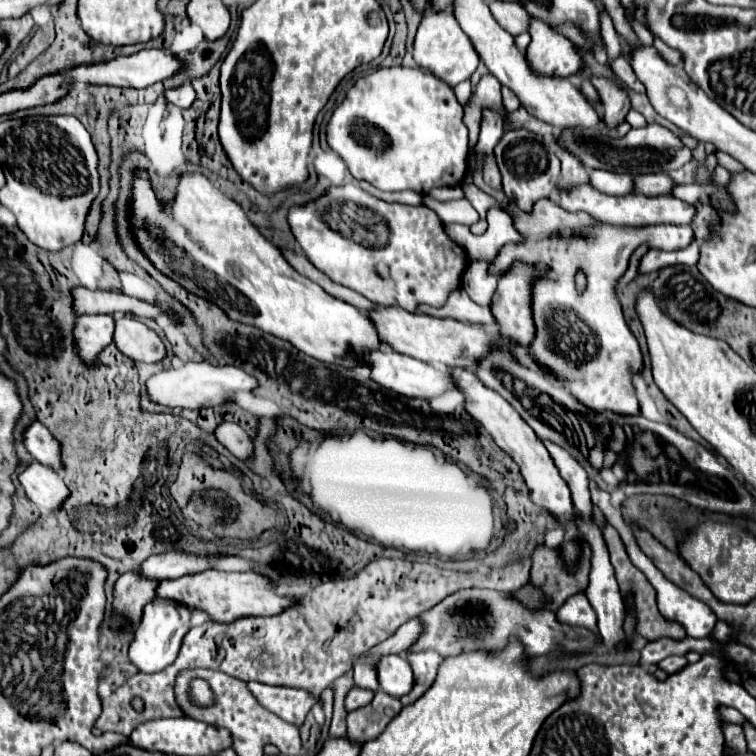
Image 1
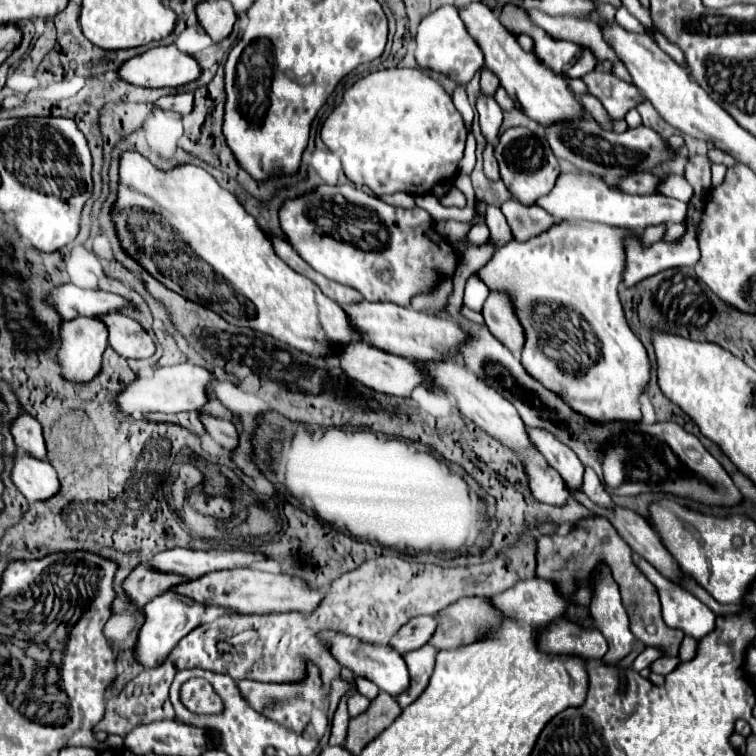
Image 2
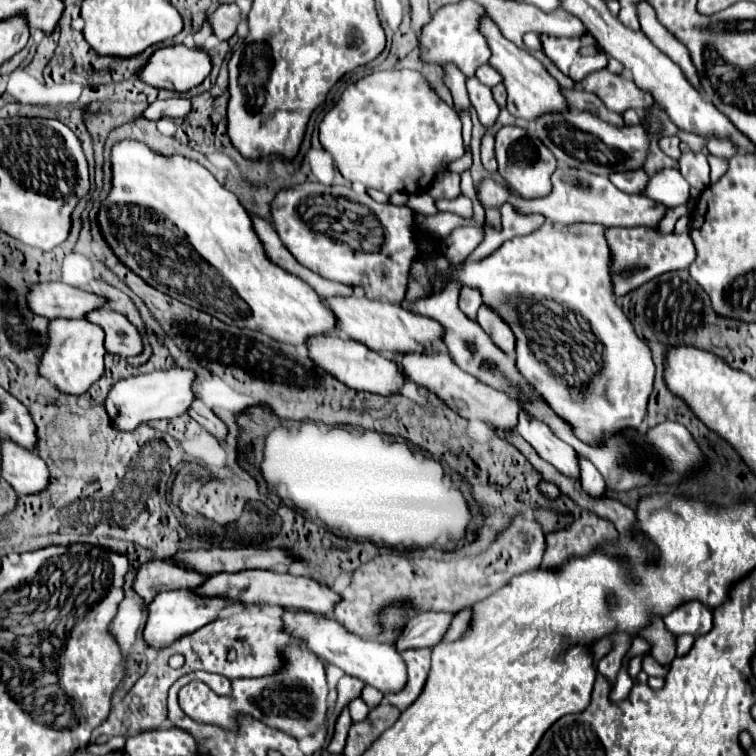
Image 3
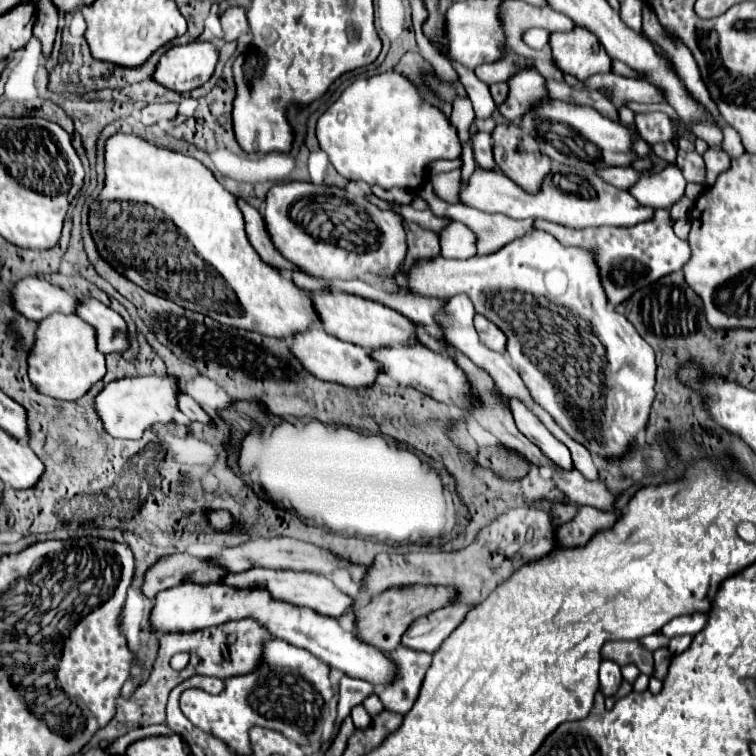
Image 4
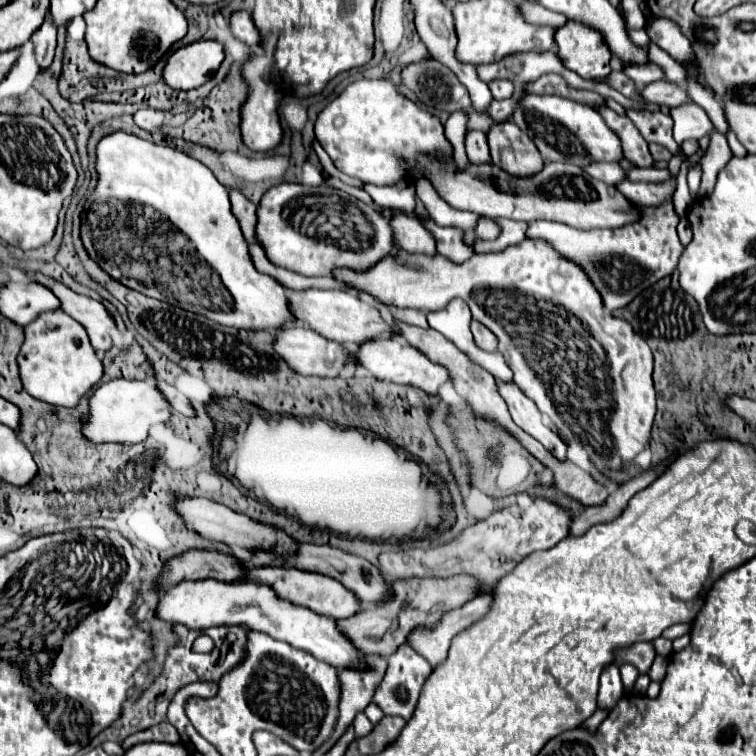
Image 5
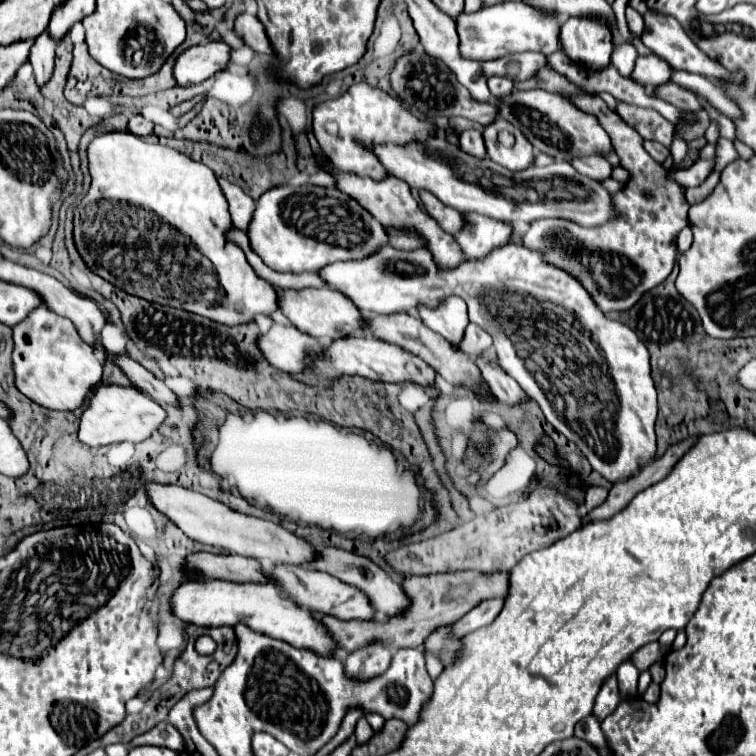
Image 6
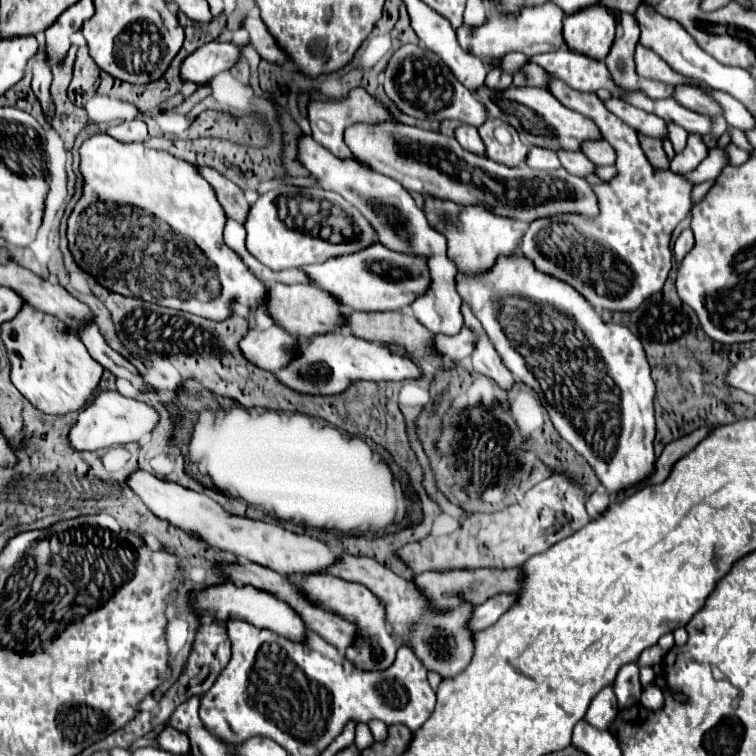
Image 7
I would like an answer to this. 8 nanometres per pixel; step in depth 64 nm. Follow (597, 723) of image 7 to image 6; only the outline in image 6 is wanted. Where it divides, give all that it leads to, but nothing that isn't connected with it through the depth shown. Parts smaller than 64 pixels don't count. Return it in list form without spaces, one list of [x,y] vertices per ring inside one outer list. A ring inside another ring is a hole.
[[[610,676],[604,684],[602,684],[602,688],[600,688],[600,692],[598,692],[598,696],[596,696],[596,702],[594,702],[594,708],[592,708],[592,716],[598,720],[598,722],[602,722],[606,716],[610,716],[614,710],[616,710],[616,706],[620,704],[620,692],[618,692],[618,682],[616,682],[616,676]]]

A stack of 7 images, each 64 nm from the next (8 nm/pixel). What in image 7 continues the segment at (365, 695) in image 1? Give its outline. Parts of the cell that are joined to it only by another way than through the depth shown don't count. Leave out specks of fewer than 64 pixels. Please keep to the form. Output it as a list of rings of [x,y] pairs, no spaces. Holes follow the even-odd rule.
[[[358,724],[356,726],[356,748],[362,752],[366,748],[370,748],[374,744],[374,738],[372,738],[372,732],[366,724]]]

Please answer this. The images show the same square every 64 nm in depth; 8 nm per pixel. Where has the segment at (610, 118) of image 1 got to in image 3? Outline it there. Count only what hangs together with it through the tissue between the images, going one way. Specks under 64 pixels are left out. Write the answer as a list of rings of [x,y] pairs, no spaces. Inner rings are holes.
[[[608,70],[592,72],[590,76],[586,76],[582,80],[582,88],[586,92],[598,94],[598,98],[618,114],[622,114],[628,108],[634,108],[634,110],[648,108],[654,102],[652,94],[646,90],[640,90],[634,84],[634,80],[620,74],[612,74]]]

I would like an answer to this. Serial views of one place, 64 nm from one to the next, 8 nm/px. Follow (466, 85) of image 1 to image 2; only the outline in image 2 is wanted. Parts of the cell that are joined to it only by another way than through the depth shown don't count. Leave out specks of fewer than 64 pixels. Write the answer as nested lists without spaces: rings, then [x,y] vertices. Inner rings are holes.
[[[459,85],[455,88],[452,99],[456,109],[460,112],[464,119],[467,132],[469,132],[474,119],[474,110],[468,101],[466,88],[464,85]]]

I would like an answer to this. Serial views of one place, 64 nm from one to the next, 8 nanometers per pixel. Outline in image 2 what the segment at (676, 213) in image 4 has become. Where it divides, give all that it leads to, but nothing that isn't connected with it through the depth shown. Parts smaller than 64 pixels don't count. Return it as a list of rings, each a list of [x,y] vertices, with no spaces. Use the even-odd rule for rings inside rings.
[[[666,225],[651,226],[646,228],[642,234],[642,243],[644,246],[648,246],[654,242],[657,242],[663,238],[667,230]]]

